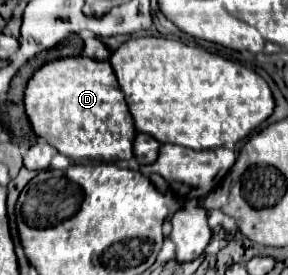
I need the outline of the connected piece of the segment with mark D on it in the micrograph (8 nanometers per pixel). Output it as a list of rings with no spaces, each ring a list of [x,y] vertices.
[[[81,54],[79,57],[65,57],[45,63],[27,83],[25,111],[29,115],[33,131],[49,141],[49,145],[53,145],[61,155],[73,161],[97,159],[105,163],[115,163],[133,159],[133,141],[137,129],[109,61],[95,61]]]

